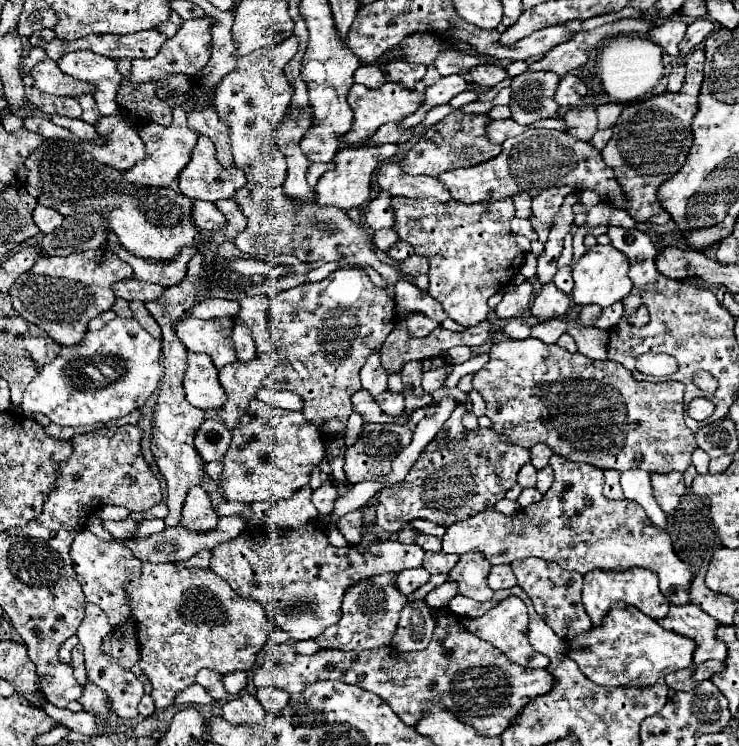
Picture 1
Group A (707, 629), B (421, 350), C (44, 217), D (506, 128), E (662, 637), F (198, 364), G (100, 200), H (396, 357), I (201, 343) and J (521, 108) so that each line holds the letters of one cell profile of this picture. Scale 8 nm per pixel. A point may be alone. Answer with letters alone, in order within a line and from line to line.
A
B H
C
D
E
F
G
I
J

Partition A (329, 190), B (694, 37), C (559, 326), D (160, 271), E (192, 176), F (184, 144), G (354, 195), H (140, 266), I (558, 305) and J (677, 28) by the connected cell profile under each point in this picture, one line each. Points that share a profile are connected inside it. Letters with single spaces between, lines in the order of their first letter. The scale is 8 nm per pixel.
A G
B
C
D H
E
F
I
J

